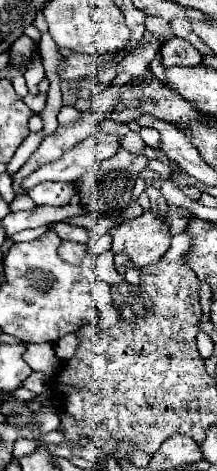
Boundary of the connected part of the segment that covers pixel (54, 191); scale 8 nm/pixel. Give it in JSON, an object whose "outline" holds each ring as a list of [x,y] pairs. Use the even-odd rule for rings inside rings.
{"outline":[[[40,183],[34,189],[28,191],[32,201],[36,205],[66,205],[72,201],[72,197],[78,195],[78,185],[76,183]]]}

